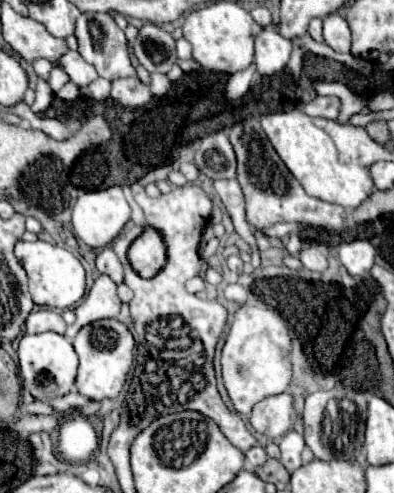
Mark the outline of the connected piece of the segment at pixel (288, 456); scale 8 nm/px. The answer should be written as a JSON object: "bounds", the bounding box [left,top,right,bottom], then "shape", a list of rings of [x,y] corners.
{"bounds":[280,430,304,472],"shape":[[[290,430],[282,440],[280,440],[280,450],[282,450],[282,458],[280,462],[286,466],[288,472],[294,472],[302,466],[302,448],[304,448],[304,436]]]}

